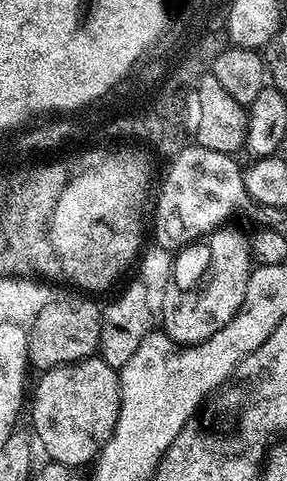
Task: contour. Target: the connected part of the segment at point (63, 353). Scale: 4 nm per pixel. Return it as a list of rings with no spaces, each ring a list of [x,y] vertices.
[[[80,295],[77,299],[50,305],[40,315],[38,325],[28,331],[28,357],[31,366],[45,371],[95,356],[101,341],[101,310],[101,306],[98,303],[96,305],[93,298],[88,296],[85,301],[80,301]]]

